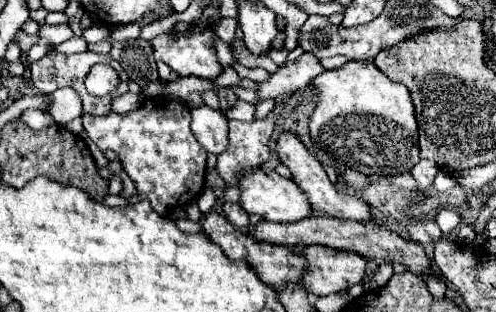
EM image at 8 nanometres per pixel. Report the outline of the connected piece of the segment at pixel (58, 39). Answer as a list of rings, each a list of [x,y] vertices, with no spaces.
[[[43,24],[39,28],[39,42],[33,44],[33,48],[29,50],[29,62],[41,60],[51,50],[51,46],[59,45],[72,37],[74,37],[74,33],[67,24]]]

